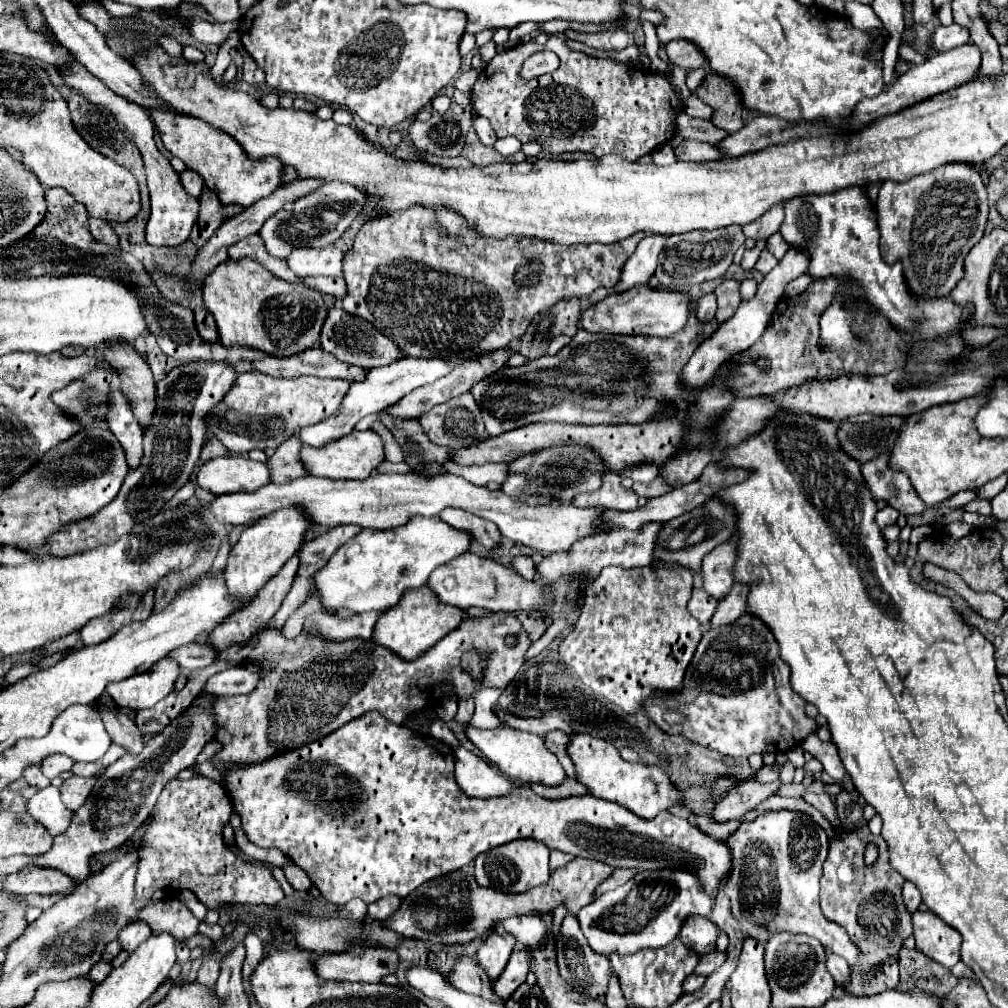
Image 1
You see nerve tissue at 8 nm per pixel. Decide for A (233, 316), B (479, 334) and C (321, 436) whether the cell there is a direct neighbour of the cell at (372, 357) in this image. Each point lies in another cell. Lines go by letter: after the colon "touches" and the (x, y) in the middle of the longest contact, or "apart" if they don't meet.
A: touches (322, 326)
B: touches (374, 327)
C: touches (386, 364)

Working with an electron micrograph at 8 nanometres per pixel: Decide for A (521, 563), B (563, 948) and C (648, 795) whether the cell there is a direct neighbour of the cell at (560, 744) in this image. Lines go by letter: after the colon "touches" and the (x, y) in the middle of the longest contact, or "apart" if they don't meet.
A: apart
B: apart
C: touches (570, 757)

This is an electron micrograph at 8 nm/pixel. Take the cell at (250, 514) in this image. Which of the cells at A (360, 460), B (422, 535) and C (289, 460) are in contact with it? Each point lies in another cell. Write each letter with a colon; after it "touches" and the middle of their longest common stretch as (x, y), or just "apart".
A: touches (337, 479)
B: touches (399, 525)
C: touches (288, 481)

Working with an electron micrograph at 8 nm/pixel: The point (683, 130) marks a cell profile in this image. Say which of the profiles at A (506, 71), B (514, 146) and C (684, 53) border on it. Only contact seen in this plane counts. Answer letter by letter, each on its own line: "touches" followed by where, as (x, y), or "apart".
A: touches (674, 121)
B: apart
C: apart

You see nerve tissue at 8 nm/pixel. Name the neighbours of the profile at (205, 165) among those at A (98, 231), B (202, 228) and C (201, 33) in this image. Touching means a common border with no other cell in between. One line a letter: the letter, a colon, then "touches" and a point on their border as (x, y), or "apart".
A: apart
B: touches (216, 195)
C: apart

